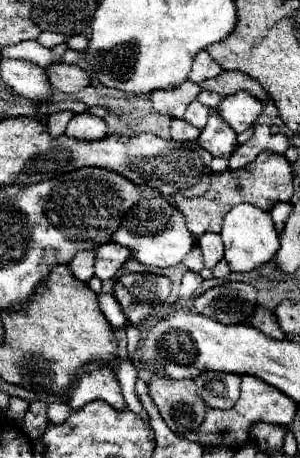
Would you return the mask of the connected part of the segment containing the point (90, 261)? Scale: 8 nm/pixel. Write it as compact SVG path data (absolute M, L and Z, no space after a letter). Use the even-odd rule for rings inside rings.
M78 251L78 255L72 259L72 263L68 267L72 269L76 279L88 281L90 277L94 277L94 253L92 251Z

